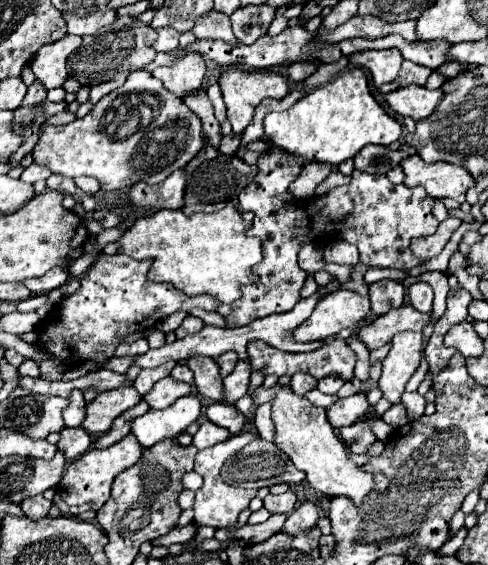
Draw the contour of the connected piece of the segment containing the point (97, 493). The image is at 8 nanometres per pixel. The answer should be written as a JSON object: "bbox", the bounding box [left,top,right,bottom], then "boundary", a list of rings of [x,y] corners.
{"bbox":[54,434,142,516],"boundary":[[[134,434],[124,436],[120,442],[112,444],[110,448],[102,448],[102,450],[92,448],[92,450],[88,450],[78,460],[70,462],[70,466],[66,468],[66,474],[64,474],[64,478],[60,480],[60,484],[56,488],[54,504],[66,516],[76,516],[84,510],[94,510],[94,512],[100,510],[106,504],[106,500],[110,498],[110,486],[112,486],[114,478],[120,472],[132,468],[138,462],[140,456],[142,456],[142,446],[138,444]]]}

